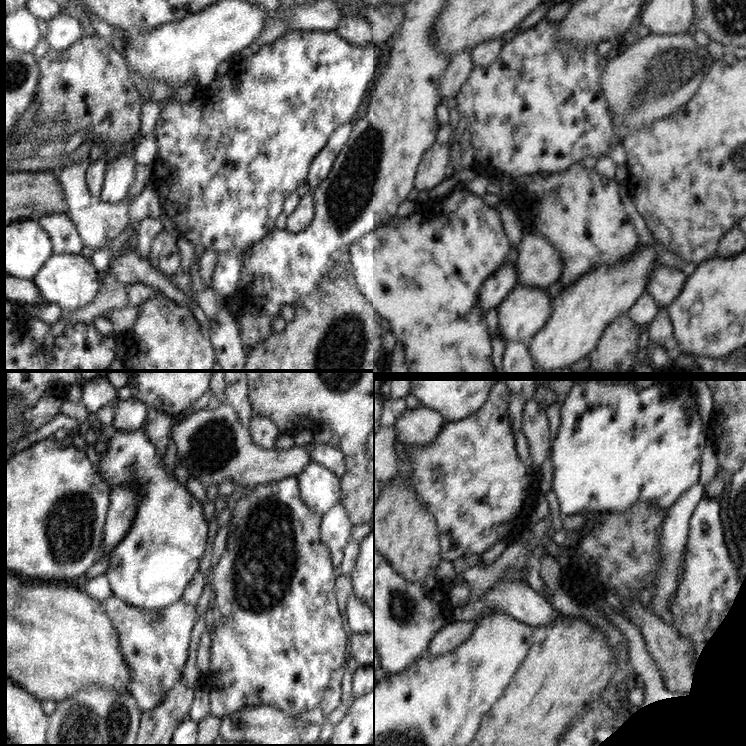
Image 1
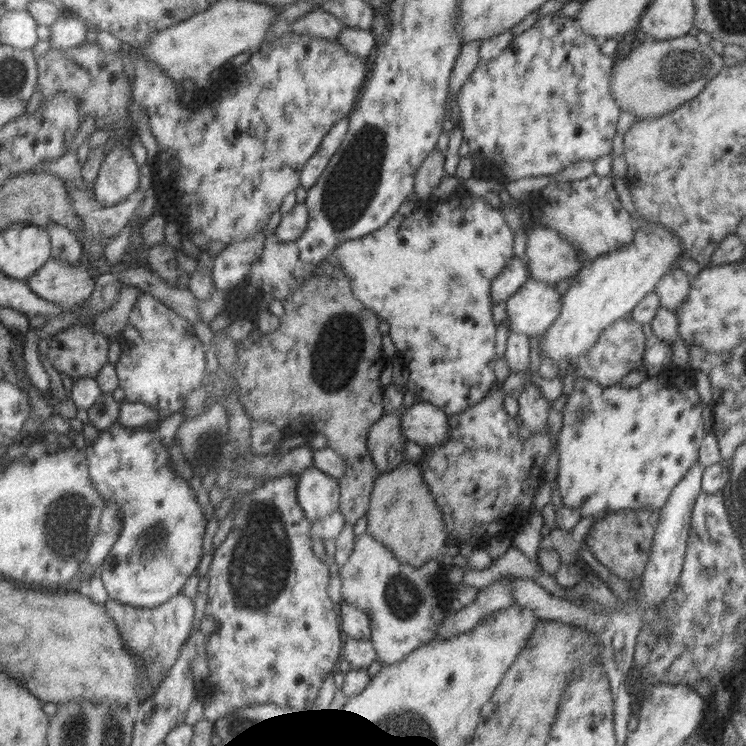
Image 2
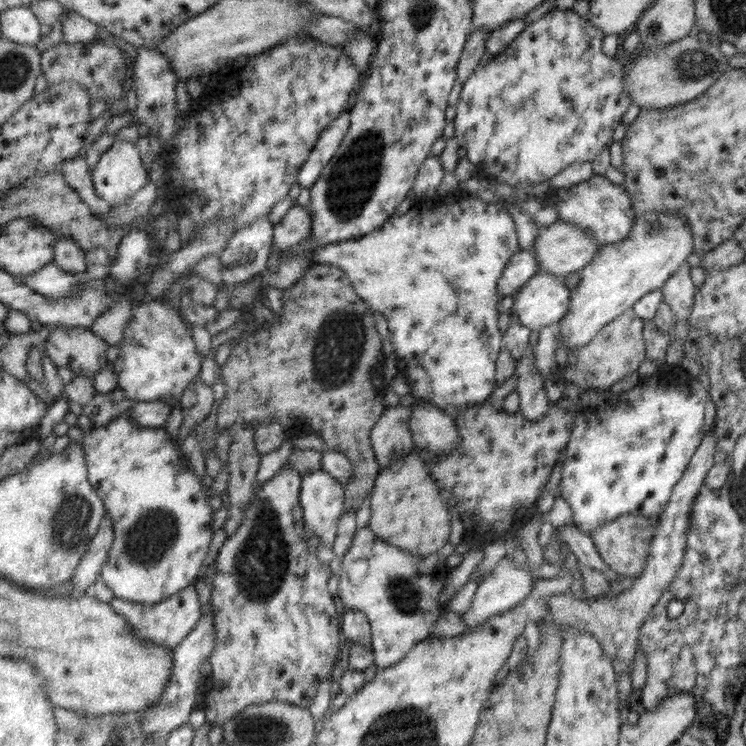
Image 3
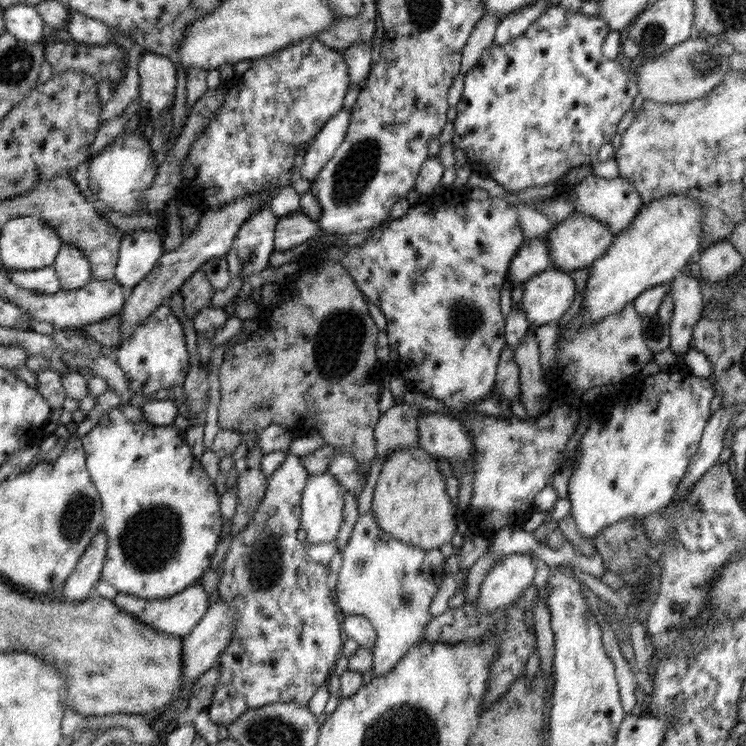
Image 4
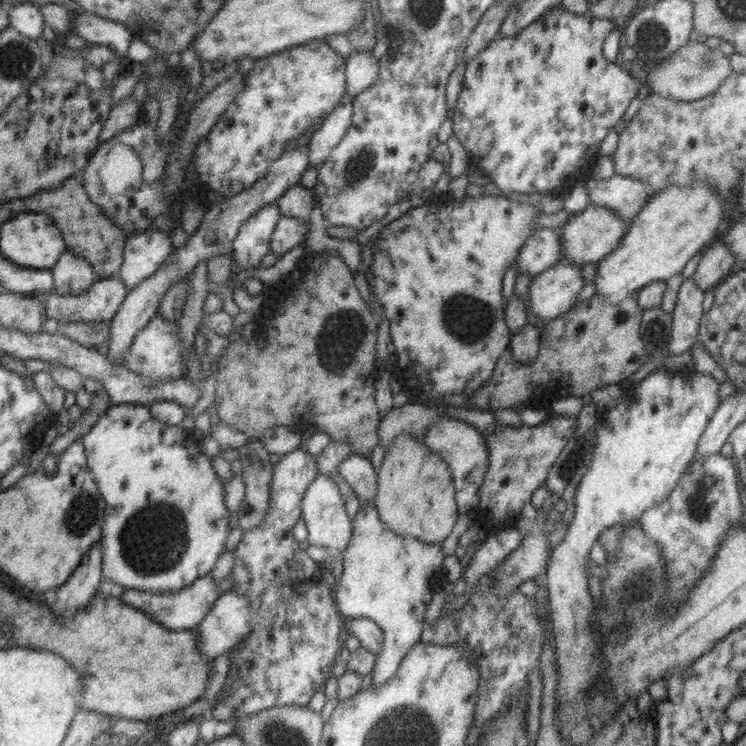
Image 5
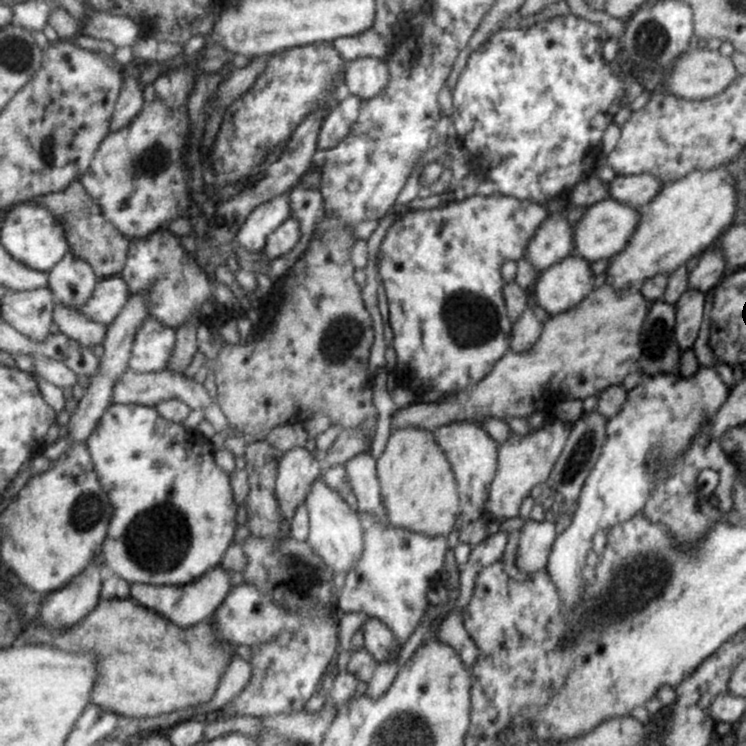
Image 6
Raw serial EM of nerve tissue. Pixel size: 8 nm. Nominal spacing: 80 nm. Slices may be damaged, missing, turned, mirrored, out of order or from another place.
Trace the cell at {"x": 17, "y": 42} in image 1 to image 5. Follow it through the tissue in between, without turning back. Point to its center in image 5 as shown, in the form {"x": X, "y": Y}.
{"x": 27, "y": 19}

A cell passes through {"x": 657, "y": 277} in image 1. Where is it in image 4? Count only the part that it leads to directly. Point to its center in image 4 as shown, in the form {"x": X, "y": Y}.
{"x": 688, "y": 300}

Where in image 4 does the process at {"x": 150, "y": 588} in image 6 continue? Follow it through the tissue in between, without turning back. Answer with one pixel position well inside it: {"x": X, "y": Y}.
{"x": 175, "y": 617}

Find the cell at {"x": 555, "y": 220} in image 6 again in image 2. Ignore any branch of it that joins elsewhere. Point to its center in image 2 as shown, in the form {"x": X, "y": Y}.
{"x": 503, "y": 287}

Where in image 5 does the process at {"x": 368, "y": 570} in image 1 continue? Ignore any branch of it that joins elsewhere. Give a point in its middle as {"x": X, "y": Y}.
{"x": 390, "y": 579}

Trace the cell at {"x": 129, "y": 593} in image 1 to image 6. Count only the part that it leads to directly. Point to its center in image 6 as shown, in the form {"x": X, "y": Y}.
{"x": 174, "y": 514}

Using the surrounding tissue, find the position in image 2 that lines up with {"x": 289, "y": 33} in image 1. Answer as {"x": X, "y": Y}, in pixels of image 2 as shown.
{"x": 284, "y": 38}

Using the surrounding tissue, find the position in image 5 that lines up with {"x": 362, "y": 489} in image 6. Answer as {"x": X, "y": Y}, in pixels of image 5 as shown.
{"x": 362, "y": 489}

